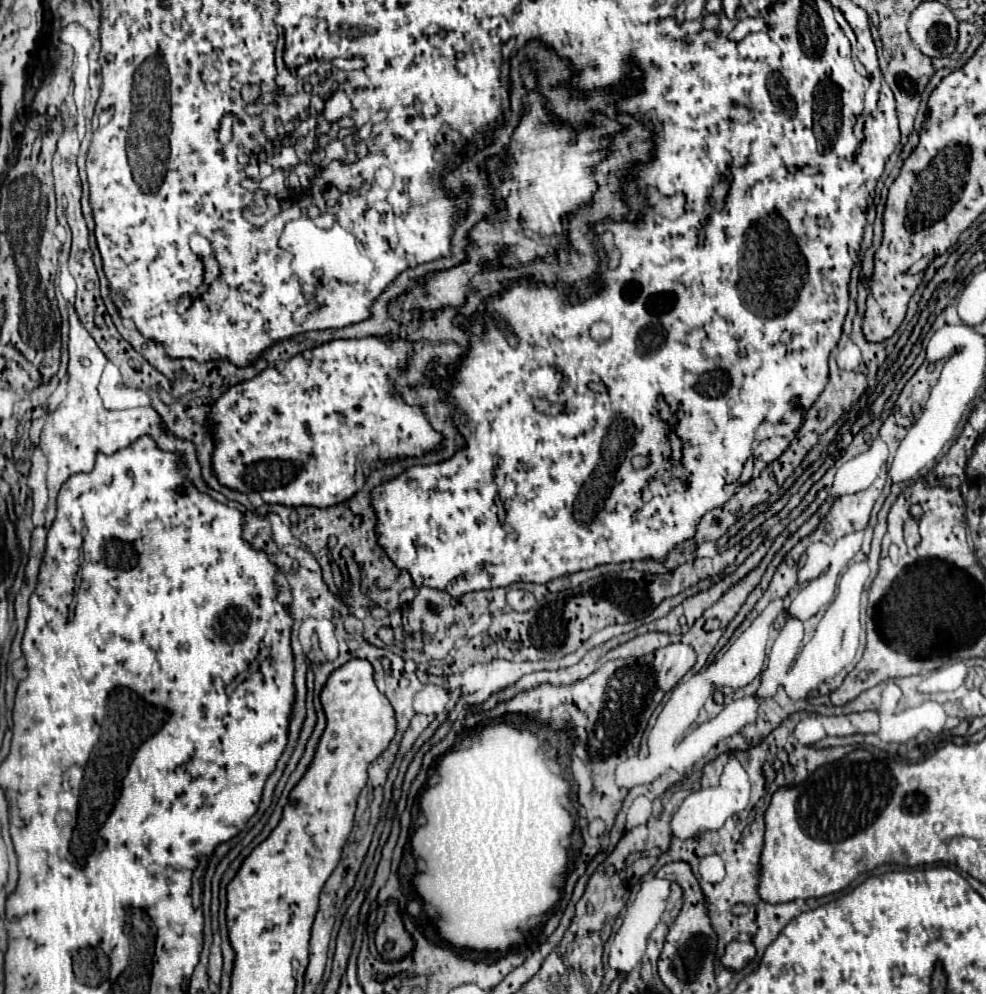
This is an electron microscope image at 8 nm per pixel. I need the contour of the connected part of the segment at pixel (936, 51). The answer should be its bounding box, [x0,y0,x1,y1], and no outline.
[909,2,957,56]

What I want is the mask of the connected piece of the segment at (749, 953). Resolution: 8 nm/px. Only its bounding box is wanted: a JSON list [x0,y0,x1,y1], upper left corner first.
[721,940,755,972]

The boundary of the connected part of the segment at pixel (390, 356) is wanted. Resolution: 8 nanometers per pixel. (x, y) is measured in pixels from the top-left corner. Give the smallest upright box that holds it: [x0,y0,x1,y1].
[211,336,443,508]

